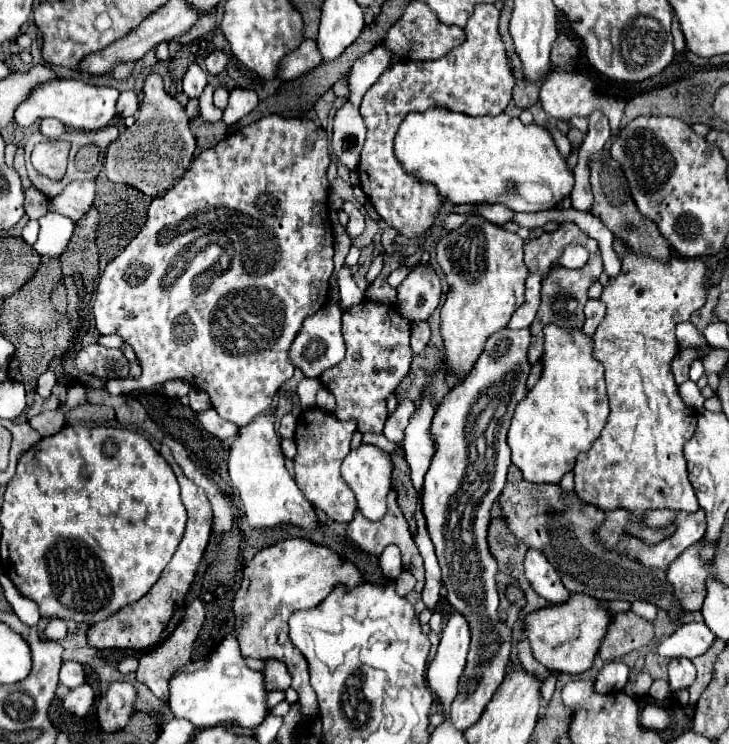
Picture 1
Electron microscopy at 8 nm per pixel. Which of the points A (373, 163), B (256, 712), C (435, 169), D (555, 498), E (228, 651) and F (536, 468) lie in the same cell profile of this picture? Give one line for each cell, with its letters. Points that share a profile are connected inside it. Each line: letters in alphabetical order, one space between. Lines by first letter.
A
B E
C
D
F

